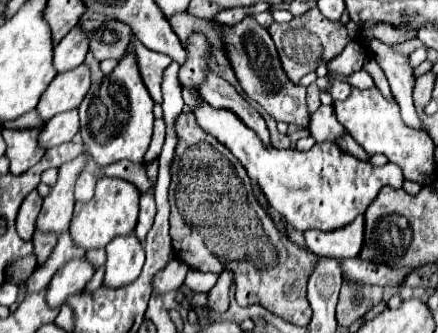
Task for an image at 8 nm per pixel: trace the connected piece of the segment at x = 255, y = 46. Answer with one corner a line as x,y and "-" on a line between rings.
245,17
235,25
221,25
221,43
225,47
227,59
235,71
235,77
243,91
257,101
275,121
283,121
287,125
299,125
309,129
311,115
305,103
305,87
289,83
285,73
281,71
281,63
277,59
277,49
267,29
261,27
253,17

